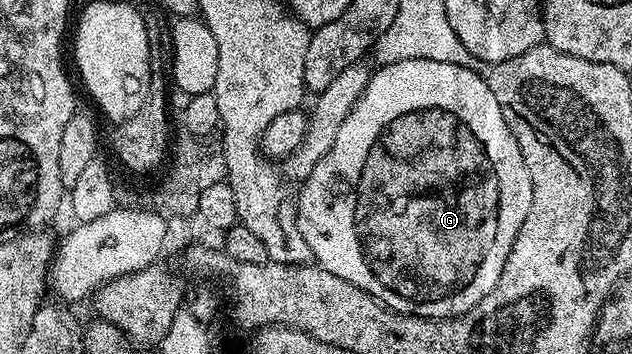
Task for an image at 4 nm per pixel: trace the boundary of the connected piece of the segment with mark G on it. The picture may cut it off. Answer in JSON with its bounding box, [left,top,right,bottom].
[295,60,531,320]

